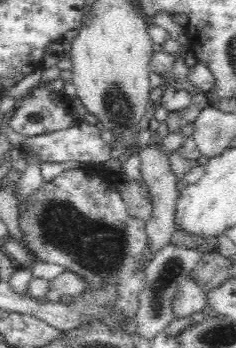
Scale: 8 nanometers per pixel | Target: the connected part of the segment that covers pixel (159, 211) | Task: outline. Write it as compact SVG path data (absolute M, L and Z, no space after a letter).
M148 145L139 155L141 158L140 173L148 192L151 194L153 205L151 220L146 222L146 232L147 237L149 237L149 251L154 256L156 252L159 252L171 240L171 235L176 230L174 221L176 202L179 196L179 192L176 189L177 178L170 169L169 152L164 146Z

